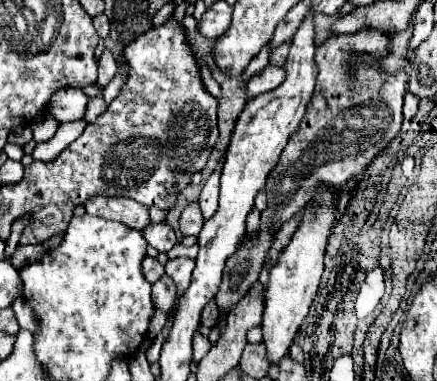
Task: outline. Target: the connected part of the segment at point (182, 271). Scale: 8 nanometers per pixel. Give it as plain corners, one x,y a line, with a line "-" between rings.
178,257
166,263
166,275
170,275
178,287
178,295
182,295
192,279
192,271
194,271
194,259
190,257

